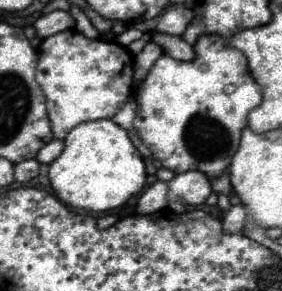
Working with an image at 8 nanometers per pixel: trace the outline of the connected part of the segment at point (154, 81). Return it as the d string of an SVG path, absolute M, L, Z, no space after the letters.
M218 35L200 37L196 61L174 61L163 54L146 79L138 85L138 111L134 129L152 155L170 171L202 171L210 179L224 173L240 143L246 115L260 105L260 85L248 75L246 59L240 51L226 47Z

